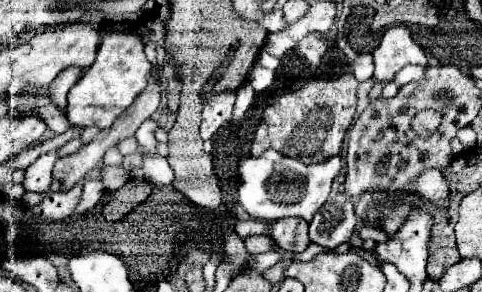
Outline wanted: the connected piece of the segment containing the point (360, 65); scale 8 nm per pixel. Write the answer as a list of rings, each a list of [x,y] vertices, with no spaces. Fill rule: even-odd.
[[[362,52],[354,58],[352,62],[352,74],[358,78],[358,82],[364,82],[368,78],[372,78],[374,72],[374,64],[372,64],[372,54],[370,52]]]

